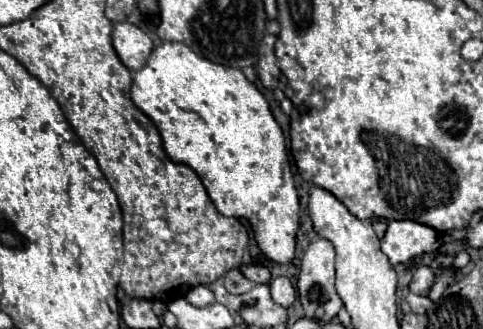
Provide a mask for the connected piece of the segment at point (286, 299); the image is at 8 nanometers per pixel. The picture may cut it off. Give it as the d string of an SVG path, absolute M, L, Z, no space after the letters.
M285 276L273 278L269 288L271 288L271 296L273 296L273 300L275 300L277 304L281 304L281 306L285 306L285 308L293 304L293 300L295 300L295 290L293 290L293 284L291 284L289 278L285 278Z

